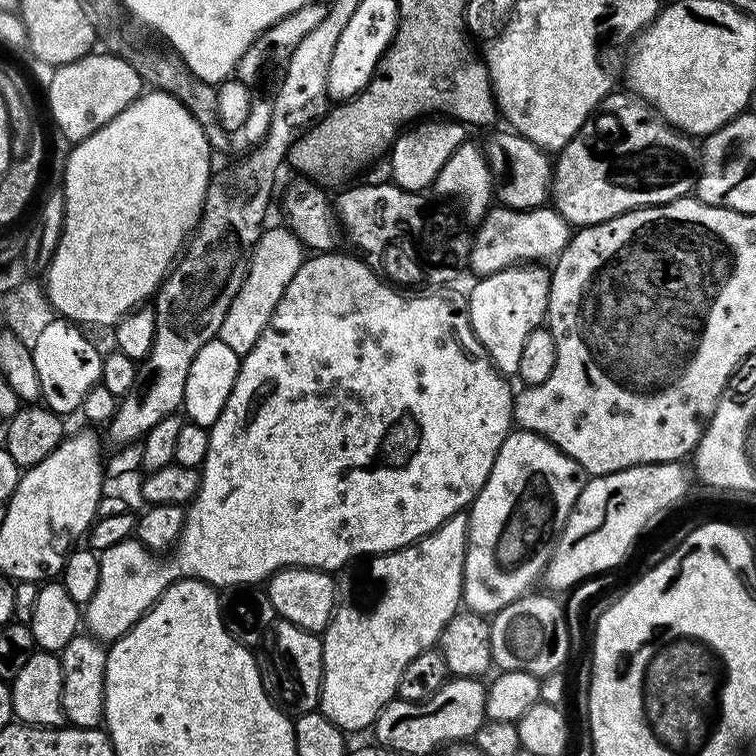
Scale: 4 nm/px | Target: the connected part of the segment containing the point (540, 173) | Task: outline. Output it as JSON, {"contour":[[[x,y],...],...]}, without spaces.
{"contour":[[[511,130],[496,132],[488,140],[486,159],[493,170],[494,196],[505,208],[539,208],[549,199],[553,165],[549,153]]]}

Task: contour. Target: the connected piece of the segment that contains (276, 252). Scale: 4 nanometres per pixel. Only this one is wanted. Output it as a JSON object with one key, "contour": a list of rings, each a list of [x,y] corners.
{"contour":[[[284,226],[270,228],[256,243],[252,258],[248,262],[248,277],[242,282],[234,302],[230,302],[226,318],[222,318],[219,339],[223,347],[234,350],[234,354],[240,357],[244,357],[251,350],[254,342],[258,342],[262,330],[266,328],[274,314],[274,306],[278,306],[286,286],[290,286],[290,278],[298,274],[301,264],[306,259],[306,249],[293,232]]]}

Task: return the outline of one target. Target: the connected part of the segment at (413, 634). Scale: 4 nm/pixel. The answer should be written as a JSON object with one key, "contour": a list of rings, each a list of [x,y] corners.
{"contour":[[[461,514],[452,516],[440,527],[434,529],[429,536],[424,536],[421,540],[416,540],[410,546],[399,548],[393,552],[384,552],[380,556],[373,556],[367,561],[368,564],[361,570],[357,576],[352,576],[349,580],[339,581],[338,599],[335,608],[332,609],[332,617],[328,623],[328,627],[322,633],[324,642],[324,677],[322,678],[322,690],[320,691],[319,711],[345,734],[351,732],[360,732],[363,728],[371,729],[376,723],[378,714],[392,700],[397,699],[396,691],[398,690],[398,682],[402,678],[402,670],[406,670],[406,666],[410,666],[410,662],[414,658],[418,658],[418,654],[422,654],[427,648],[436,648],[440,643],[440,635],[446,626],[446,622],[450,622],[450,618],[454,618],[457,612],[462,608],[462,597],[464,595],[464,559],[466,558],[466,550],[468,549],[468,518],[467,515]]]}

